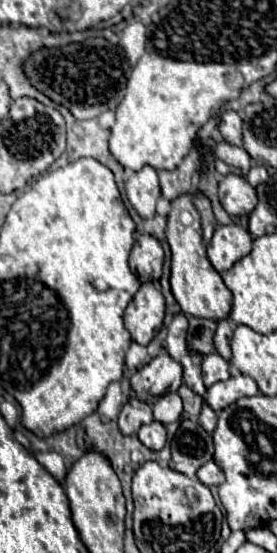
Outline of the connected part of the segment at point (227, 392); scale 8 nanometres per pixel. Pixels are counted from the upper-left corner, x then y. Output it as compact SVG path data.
M236 373L230 379L212 385L206 391L206 403L218 413L224 407L228 407L230 403L234 403L234 401L238 401L242 397L258 395L258 393L260 393L260 389L258 389L258 385L256 385L256 381L252 377Z

